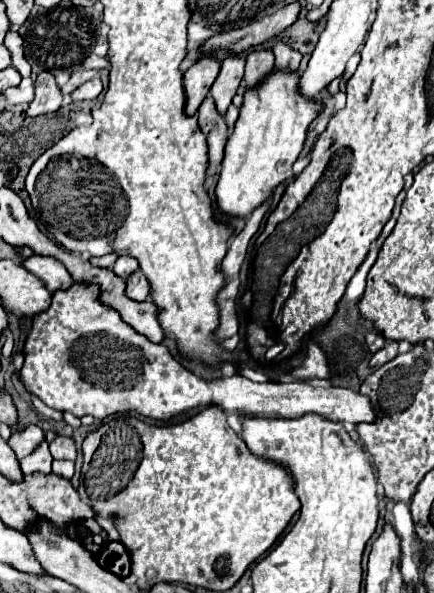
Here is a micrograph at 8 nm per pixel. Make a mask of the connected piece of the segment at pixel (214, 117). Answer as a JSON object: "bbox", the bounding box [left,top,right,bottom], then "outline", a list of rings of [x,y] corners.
{"bbox":[197,96,227,178],"outline":[[[207,96],[197,112],[199,126],[203,134],[207,136],[207,148],[209,148],[209,166],[207,166],[207,178],[213,178],[217,174],[217,166],[223,160],[223,148],[227,142],[227,126],[225,118],[217,114],[213,100]]]}

